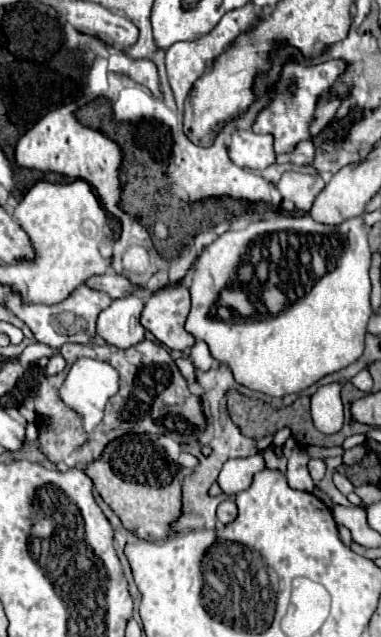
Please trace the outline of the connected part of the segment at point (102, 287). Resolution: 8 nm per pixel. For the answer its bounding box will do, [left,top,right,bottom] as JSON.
[84,273,136,299]

